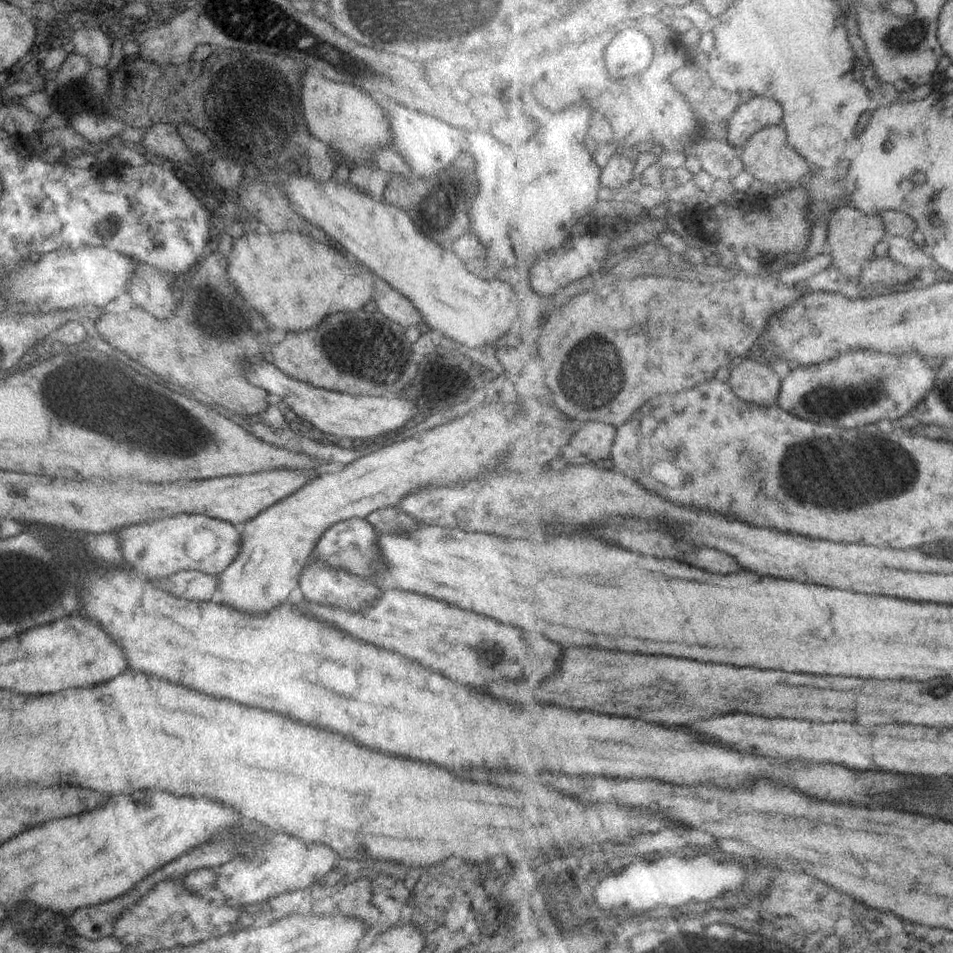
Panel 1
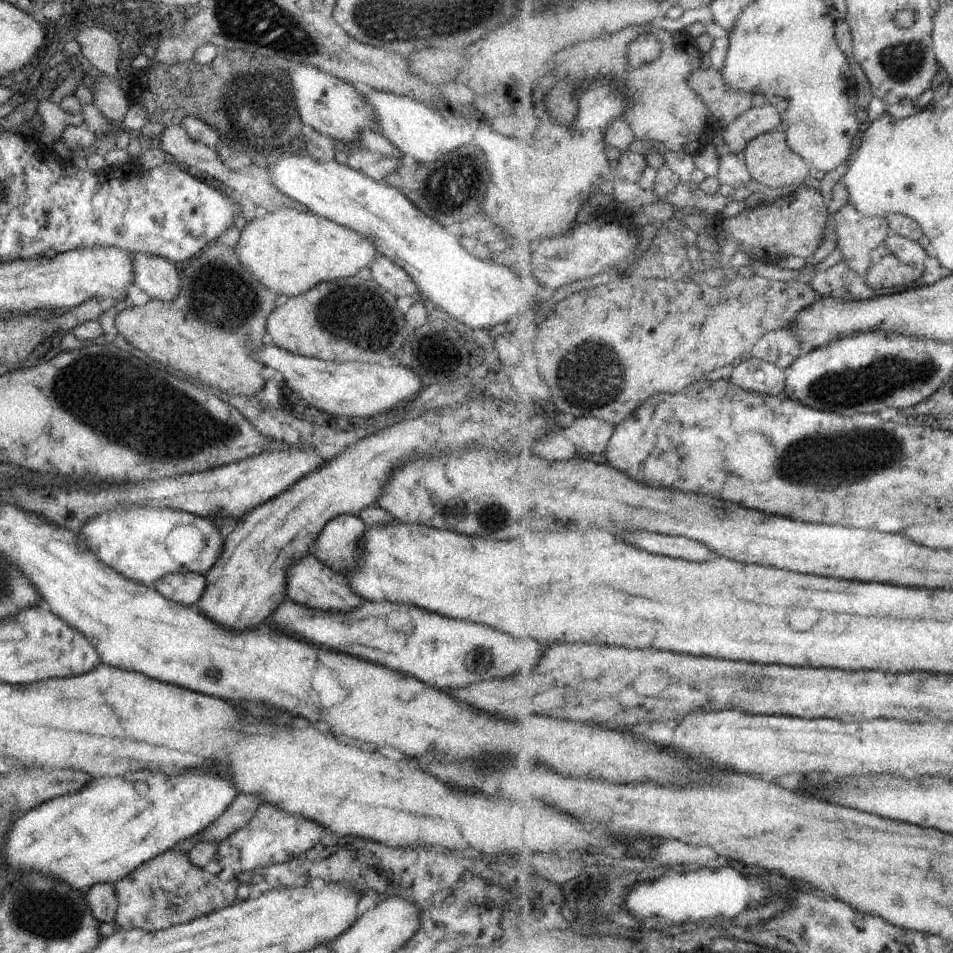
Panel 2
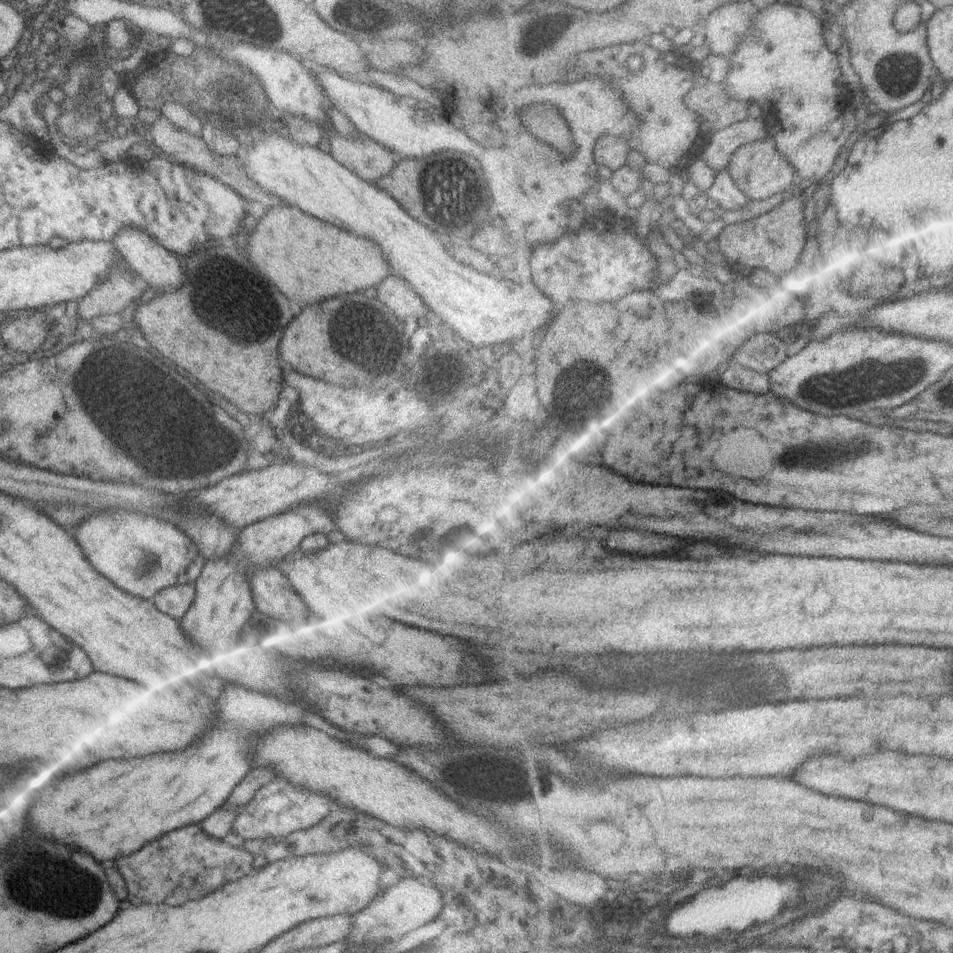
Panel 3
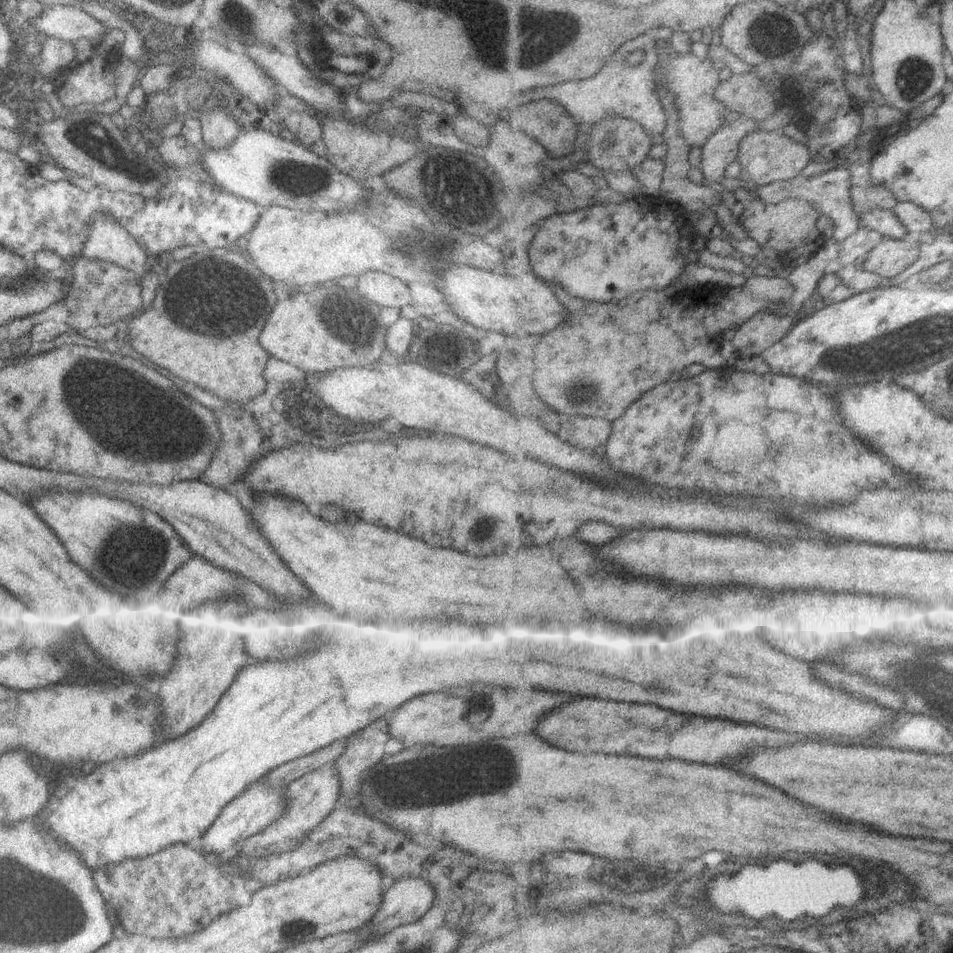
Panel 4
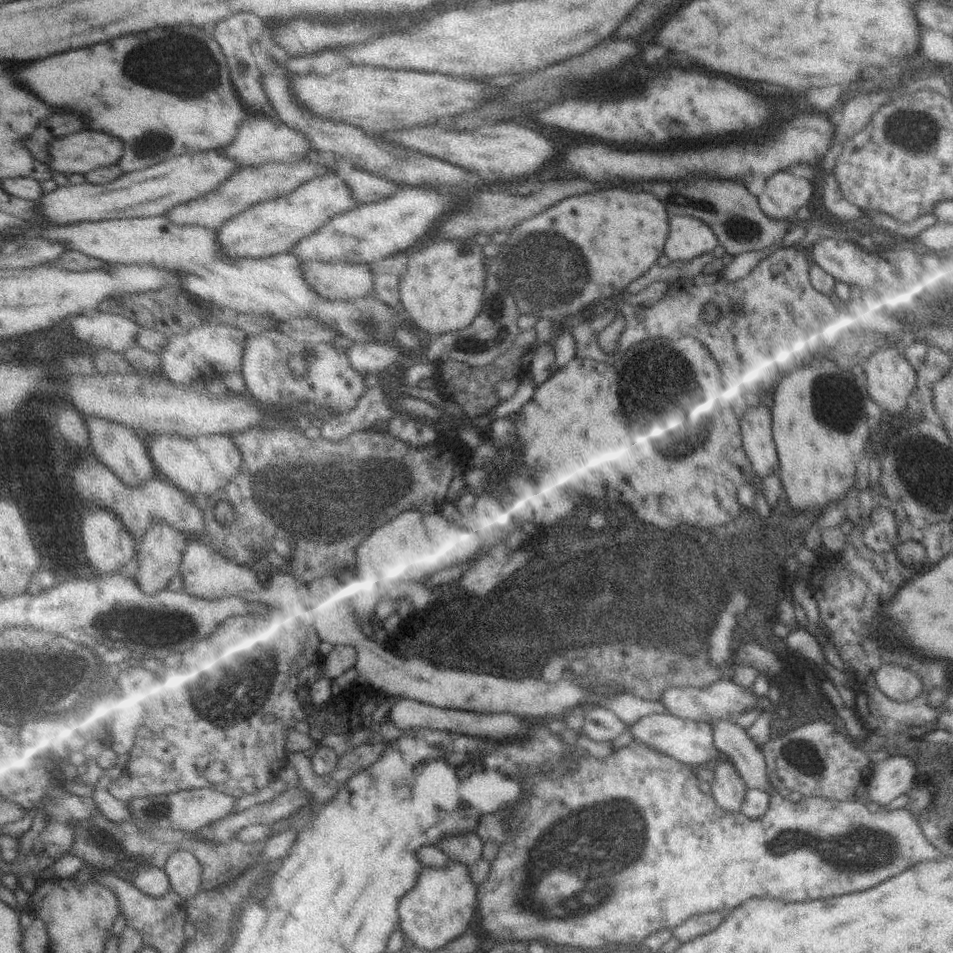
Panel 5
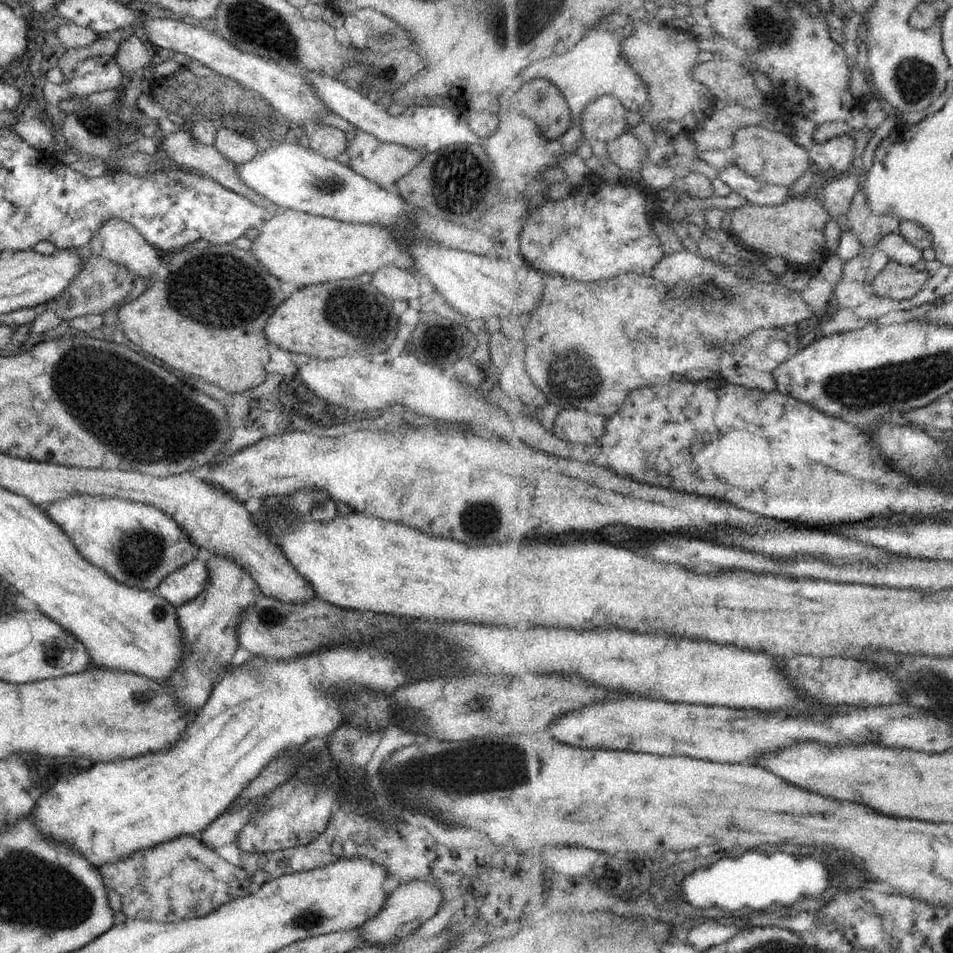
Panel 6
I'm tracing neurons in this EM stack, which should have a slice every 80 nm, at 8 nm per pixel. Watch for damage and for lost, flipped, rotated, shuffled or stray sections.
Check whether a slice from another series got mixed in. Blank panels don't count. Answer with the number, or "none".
5

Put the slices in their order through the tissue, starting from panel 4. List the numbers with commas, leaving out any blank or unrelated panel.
4, 6, 3, 2, 1

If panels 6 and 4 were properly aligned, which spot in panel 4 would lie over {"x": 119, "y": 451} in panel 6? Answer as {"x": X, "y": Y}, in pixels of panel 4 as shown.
{"x": 119, "y": 456}

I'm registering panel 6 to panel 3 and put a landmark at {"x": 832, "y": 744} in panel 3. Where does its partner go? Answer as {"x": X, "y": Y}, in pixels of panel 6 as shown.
{"x": 819, "y": 746}

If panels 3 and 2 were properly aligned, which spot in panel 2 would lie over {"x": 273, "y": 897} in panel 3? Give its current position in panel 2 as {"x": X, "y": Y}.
{"x": 259, "y": 928}

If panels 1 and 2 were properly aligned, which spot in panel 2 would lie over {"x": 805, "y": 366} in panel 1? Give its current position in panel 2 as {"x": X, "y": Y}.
{"x": 810, "y": 360}

